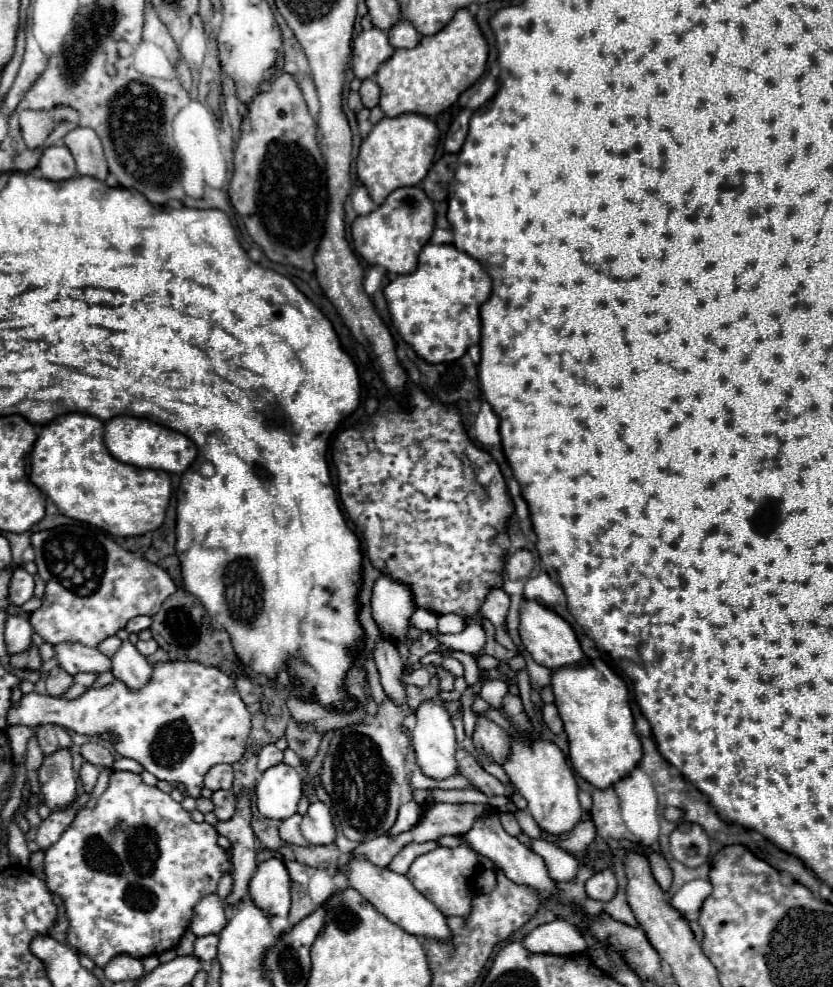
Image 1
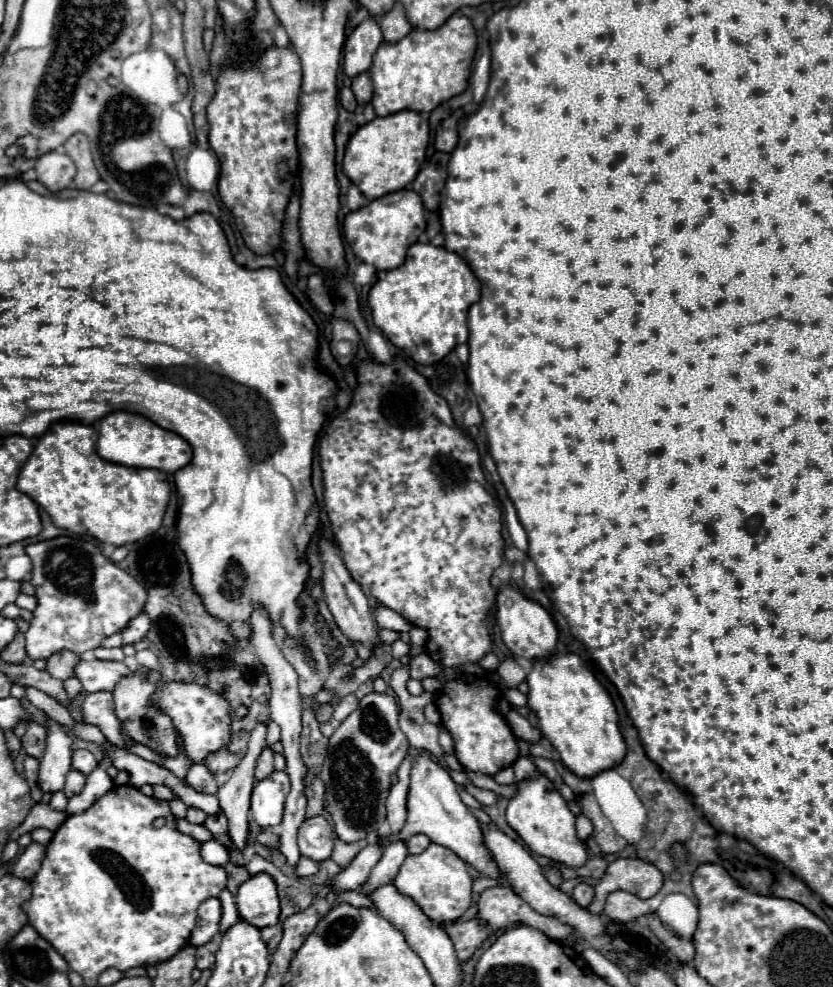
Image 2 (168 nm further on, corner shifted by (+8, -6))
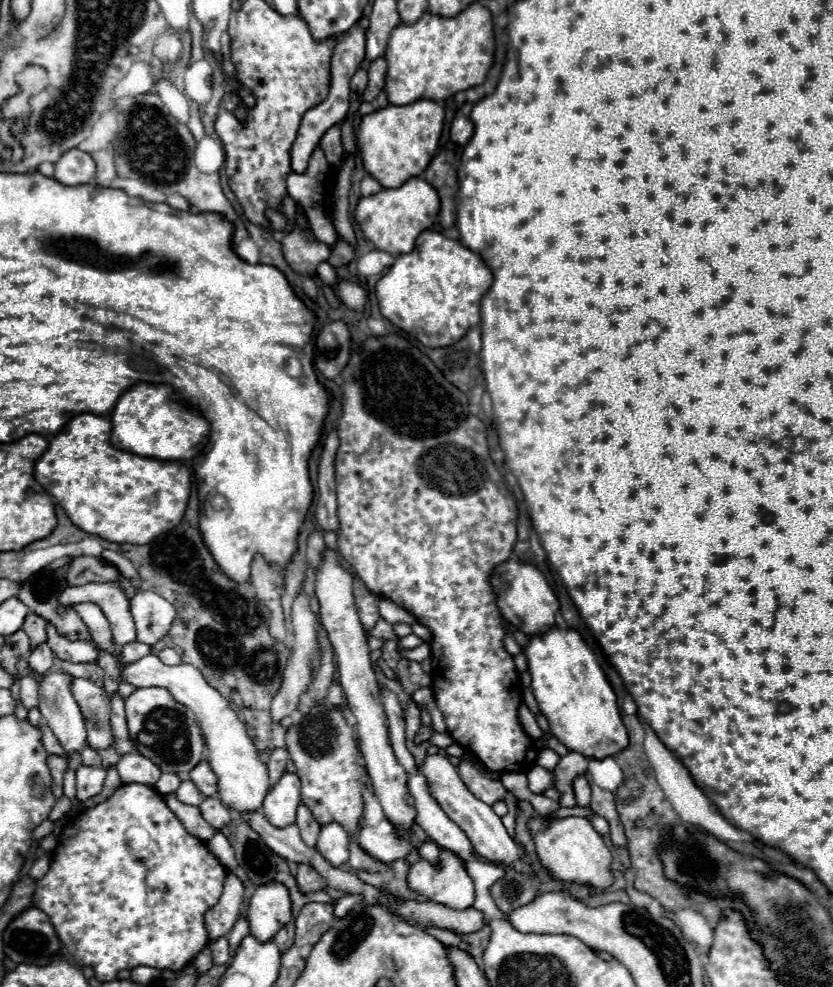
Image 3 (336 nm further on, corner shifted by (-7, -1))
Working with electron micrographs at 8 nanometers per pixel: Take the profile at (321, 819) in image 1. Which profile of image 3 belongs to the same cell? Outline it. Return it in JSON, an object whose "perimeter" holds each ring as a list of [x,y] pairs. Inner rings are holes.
{"perimeter":[[[330,823],[322,827],[316,849],[330,865],[342,867],[348,863],[348,845],[350,845],[350,839],[346,831],[338,823]]]}

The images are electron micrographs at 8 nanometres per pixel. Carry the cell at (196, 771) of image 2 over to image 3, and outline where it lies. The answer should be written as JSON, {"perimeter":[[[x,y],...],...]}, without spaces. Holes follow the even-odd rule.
{"perimeter":[[[206,761],[198,763],[192,771],[190,771],[190,781],[198,787],[198,791],[204,795],[204,797],[214,797],[218,793],[218,787],[216,787],[216,775],[212,773],[212,769],[208,767]]]}

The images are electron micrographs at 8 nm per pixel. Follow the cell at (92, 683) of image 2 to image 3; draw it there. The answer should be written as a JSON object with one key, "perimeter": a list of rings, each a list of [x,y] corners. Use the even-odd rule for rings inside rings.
{"perimeter":[[[146,655],[136,663],[128,663],[122,669],[122,681],[132,683],[134,687],[164,687],[170,691],[170,695],[190,709],[196,715],[196,721],[202,729],[206,747],[208,747],[208,765],[212,767],[214,775],[218,777],[218,795],[220,801],[236,811],[236,813],[252,813],[262,807],[262,801],[270,789],[268,781],[268,769],[264,761],[260,759],[260,753],[254,745],[254,739],[248,735],[246,725],[238,719],[236,711],[232,711],[230,701],[224,699],[208,681],[204,675],[186,663],[180,665],[164,665],[156,655]]]}

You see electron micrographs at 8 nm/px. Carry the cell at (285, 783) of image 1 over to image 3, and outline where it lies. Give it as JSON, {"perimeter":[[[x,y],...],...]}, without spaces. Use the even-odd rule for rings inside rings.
{"perimeter":[[[284,773],[282,779],[266,795],[262,811],[274,827],[288,827],[296,821],[298,805],[300,805],[300,779],[298,775]]]}

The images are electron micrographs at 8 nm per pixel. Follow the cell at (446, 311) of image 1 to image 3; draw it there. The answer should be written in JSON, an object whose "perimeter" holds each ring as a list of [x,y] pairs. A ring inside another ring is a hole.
{"perimeter":[[[422,231],[416,239],[416,247],[412,253],[398,255],[394,265],[382,275],[376,283],[376,299],[380,313],[400,331],[414,335],[424,347],[446,347],[464,337],[468,327],[476,327],[480,323],[480,299],[492,285],[492,273],[482,261],[482,257],[460,241],[448,239],[438,231]]]}

